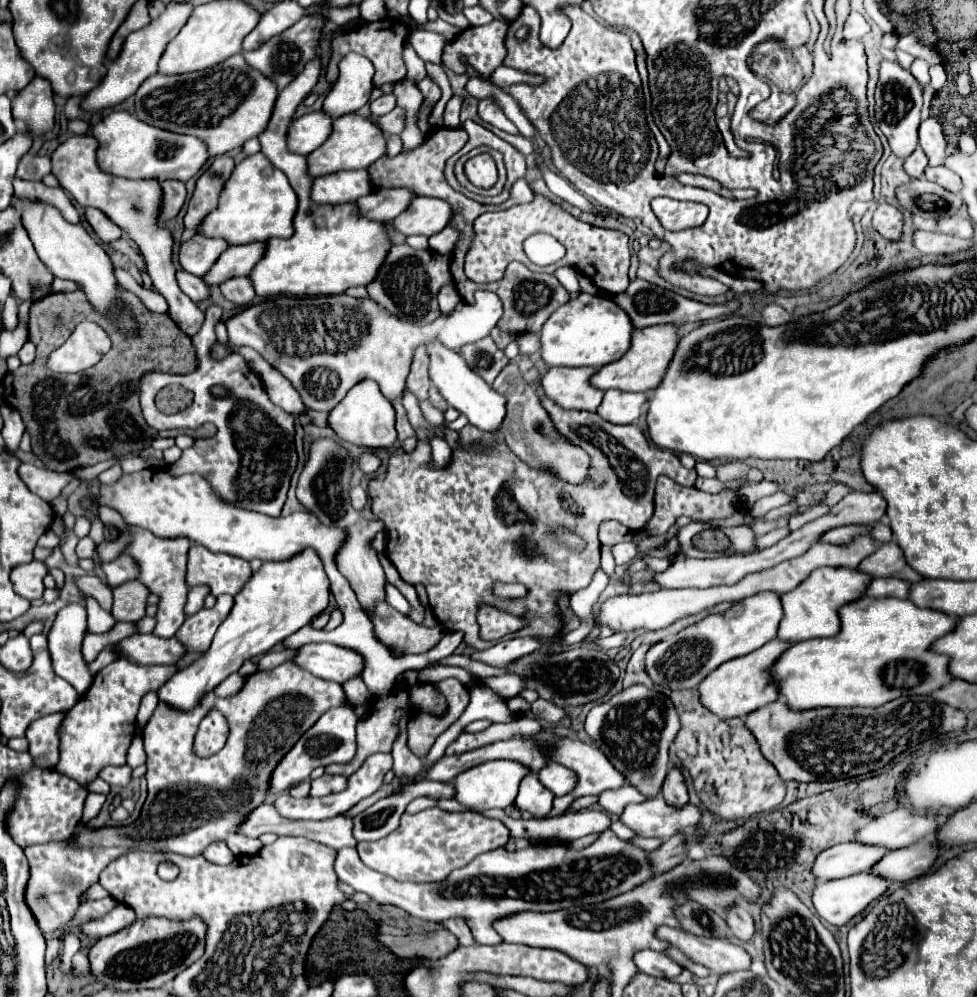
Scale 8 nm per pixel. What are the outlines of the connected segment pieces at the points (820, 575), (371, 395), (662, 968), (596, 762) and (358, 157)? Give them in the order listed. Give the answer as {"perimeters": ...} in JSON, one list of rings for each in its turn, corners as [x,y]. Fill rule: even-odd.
{"perimeters":[[[[820,567],[812,571],[812,575],[798,585],[798,589],[782,595],[784,617],[780,621],[778,639],[798,643],[816,637],[834,637],[840,631],[840,607],[858,601],[866,593],[870,581],[872,577],[868,573],[860,573],[860,569],[852,567]]],[[[360,381],[354,385],[348,395],[330,411],[328,417],[330,427],[336,431],[340,441],[348,441],[354,445],[364,445],[372,449],[390,447],[396,441],[396,427],[394,427],[394,407],[392,403],[380,393],[376,381]]],[[[640,951],[634,957],[638,969],[646,975],[652,977],[662,977],[662,979],[674,979],[682,973],[682,967],[672,961],[666,953],[656,953],[656,951]]],[[[544,731],[544,733],[536,735],[536,737],[530,737],[530,739],[538,739],[538,741],[548,743],[548,745],[552,747],[552,761],[554,761],[554,763],[568,765],[568,767],[570,767],[572,771],[576,771],[578,777],[580,777],[580,781],[578,781],[578,785],[576,785],[576,789],[574,789],[572,793],[554,798],[552,813],[550,813],[552,817],[562,815],[562,813],[572,805],[572,801],[578,799],[578,797],[600,795],[600,793],[606,791],[606,789],[620,789],[622,785],[628,785],[628,779],[608,761],[608,757],[604,757],[604,753],[600,753],[598,747],[592,747],[592,745],[588,745],[588,743],[582,743],[582,741],[568,739],[568,737],[558,737],[558,735],[548,733],[548,731]]],[[[358,113],[342,115],[334,119],[332,137],[320,149],[316,149],[316,153],[308,155],[310,169],[312,173],[316,173],[316,177],[336,173],[336,171],[346,171],[346,169],[366,169],[368,165],[372,165],[374,161],[386,155],[386,139],[388,137],[382,133],[382,129],[372,117],[364,117]]]]}

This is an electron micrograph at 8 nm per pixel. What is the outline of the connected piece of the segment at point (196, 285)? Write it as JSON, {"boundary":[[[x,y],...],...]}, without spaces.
{"boundary":[[[176,271],[176,279],[178,279],[178,287],[196,303],[196,301],[202,301],[202,299],[208,299],[208,289],[206,289],[206,283],[192,275],[192,273],[186,273],[186,271]]]}

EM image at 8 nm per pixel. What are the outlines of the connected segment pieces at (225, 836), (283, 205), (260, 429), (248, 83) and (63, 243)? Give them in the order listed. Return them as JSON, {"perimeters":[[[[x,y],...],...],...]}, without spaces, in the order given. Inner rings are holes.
{"perimeters":[[[[290,661],[272,671],[250,675],[244,689],[234,697],[220,699],[213,692],[207,693],[192,713],[180,713],[160,703],[143,728],[148,795],[140,819],[128,827],[104,827],[96,831],[78,825],[70,841],[26,847],[30,863],[26,901],[32,913],[36,913],[42,933],[46,935],[64,927],[78,909],[80,893],[98,883],[100,871],[126,851],[144,849],[200,855],[210,843],[224,841],[234,855],[256,855],[262,843],[242,835],[240,825],[250,811],[266,801],[270,777],[280,759],[326,709],[342,703],[346,703],[346,697],[340,683],[304,673]],[[212,709],[218,709],[228,719],[230,737],[220,753],[200,759],[192,751],[192,741],[200,721]]],[[[256,153],[236,165],[236,173],[232,173],[220,195],[220,209],[204,219],[198,233],[204,233],[206,237],[224,237],[230,245],[268,241],[272,237],[292,237],[296,209],[298,195],[288,183],[288,177],[276,169],[264,153]]],[[[210,305],[208,309],[206,309],[206,321],[204,321],[204,325],[202,325],[202,329],[192,337],[192,345],[194,345],[194,349],[196,349],[196,359],[198,359],[198,365],[196,365],[196,371],[194,373],[188,373],[188,375],[168,375],[168,373],[146,373],[144,377],[142,377],[142,381],[140,381],[140,405],[142,405],[142,413],[144,413],[144,419],[148,421],[148,425],[152,427],[152,429],[182,429],[182,427],[188,427],[188,429],[196,429],[196,427],[200,427],[202,423],[214,423],[214,425],[218,425],[218,431],[216,431],[216,435],[214,437],[208,437],[208,439],[196,439],[194,441],[194,445],[190,447],[190,449],[186,449],[186,453],[182,453],[182,457],[174,463],[174,465],[170,465],[168,469],[170,469],[170,473],[172,475],[184,475],[184,473],[200,473],[202,477],[206,477],[208,481],[210,481],[210,485],[212,487],[216,487],[216,493],[220,491],[220,497],[224,497],[224,499],[228,499],[228,501],[232,501],[232,505],[240,505],[240,507],[244,507],[244,509],[252,509],[252,511],[258,511],[258,513],[264,513],[264,515],[270,515],[270,517],[280,517],[280,511],[282,511],[282,505],[284,505],[284,501],[286,501],[286,493],[288,493],[288,487],[290,487],[290,477],[292,477],[292,473],[294,473],[294,469],[296,469],[296,451],[294,451],[294,417],[290,415],[290,413],[286,413],[286,411],[282,411],[280,407],[276,407],[270,399],[268,399],[268,395],[266,395],[266,391],[264,391],[264,387],[262,387],[262,383],[260,383],[260,379],[250,371],[250,367],[248,367],[248,363],[244,361],[244,357],[242,355],[238,355],[238,353],[234,353],[234,355],[230,355],[230,357],[226,357],[226,359],[222,359],[222,361],[216,361],[216,359],[212,359],[210,357],[210,347],[216,343],[216,335],[214,335],[214,325],[220,321],[220,315],[222,315],[222,307],[220,305]],[[166,385],[182,385],[182,387],[186,387],[188,391],[192,391],[194,393],[194,403],[188,407],[188,409],[184,409],[184,411],[180,411],[178,415],[164,415],[164,413],[160,413],[160,411],[156,411],[154,409],[154,397],[156,397],[156,393],[160,391],[160,389],[164,389]]],[[[234,55],[212,69],[182,75],[152,75],[136,91],[134,107],[140,121],[174,133],[192,133],[208,141],[212,157],[218,157],[242,147],[244,141],[258,137],[268,127],[276,99],[276,83],[250,67],[242,55]]],[[[12,197],[12,207],[20,211],[22,225],[28,231],[28,237],[32,239],[36,253],[40,261],[50,269],[54,277],[60,279],[72,279],[82,285],[84,293],[88,295],[88,301],[100,309],[100,313],[106,313],[112,303],[118,299],[116,291],[116,277],[114,277],[114,265],[106,251],[86,233],[82,225],[68,223],[60,211],[46,203],[46,201],[32,201],[24,197]]]]}

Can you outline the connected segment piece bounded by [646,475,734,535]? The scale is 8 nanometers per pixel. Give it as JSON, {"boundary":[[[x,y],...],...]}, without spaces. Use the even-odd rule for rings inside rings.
{"boundary":[[[658,477],[658,483],[656,483],[656,509],[654,509],[654,515],[652,519],[648,521],[646,525],[646,533],[648,535],[662,535],[666,533],[680,515],[686,515],[690,519],[698,519],[698,521],[706,521],[706,519],[722,519],[722,517],[728,517],[734,513],[732,509],[732,491],[724,491],[724,493],[704,493],[700,489],[694,489],[694,487],[684,487],[684,485],[678,485],[676,481],[672,481],[670,477]]]}

